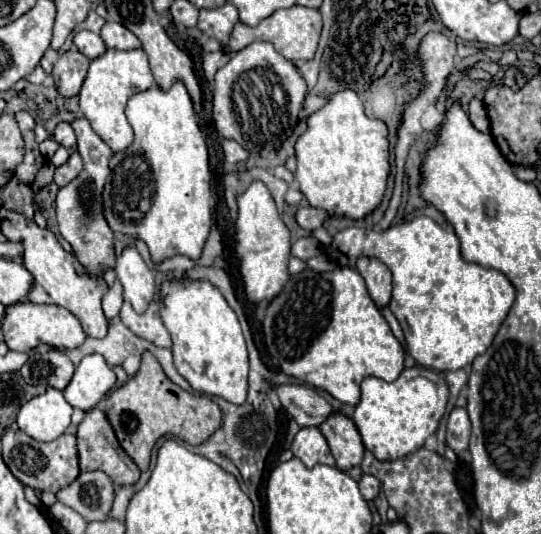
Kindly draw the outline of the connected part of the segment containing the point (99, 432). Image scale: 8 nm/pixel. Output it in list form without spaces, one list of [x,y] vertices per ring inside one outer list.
[[[92,408],[90,412],[86,412],[84,420],[78,426],[78,458],[80,458],[80,468],[82,470],[104,470],[116,486],[132,486],[140,478],[138,466],[120,448],[108,418],[100,408]]]

